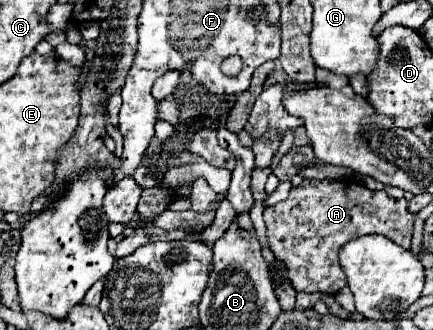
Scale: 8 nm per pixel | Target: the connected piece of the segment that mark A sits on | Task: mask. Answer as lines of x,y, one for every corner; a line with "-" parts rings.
303,180
291,188
289,198
265,208
269,244
279,262
287,268
287,278
297,292
337,294
347,286
347,276
339,268
339,248
353,238
383,234
401,248
411,248
415,216
407,210
407,200
391,198
385,190
369,190
357,182
343,180

